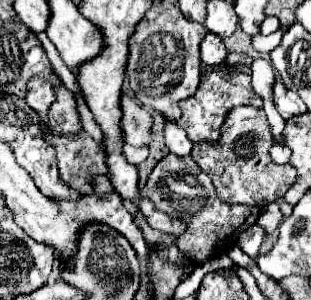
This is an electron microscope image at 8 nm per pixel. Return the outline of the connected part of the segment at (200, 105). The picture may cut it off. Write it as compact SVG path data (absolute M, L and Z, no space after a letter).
M221 67L221 69L205 71L201 75L201 83L199 83L199 89L195 91L195 95L181 103L181 113L183 113L181 119L179 121L165 119L165 123L175 123L175 125L183 127L191 143L199 143L199 141L215 143L215 141L219 141L221 125L223 125L227 113L233 107L237 107L237 105L263 107L263 99L253 91L251 75L245 75L245 73L239 73L239 71L231 71L229 67Z

